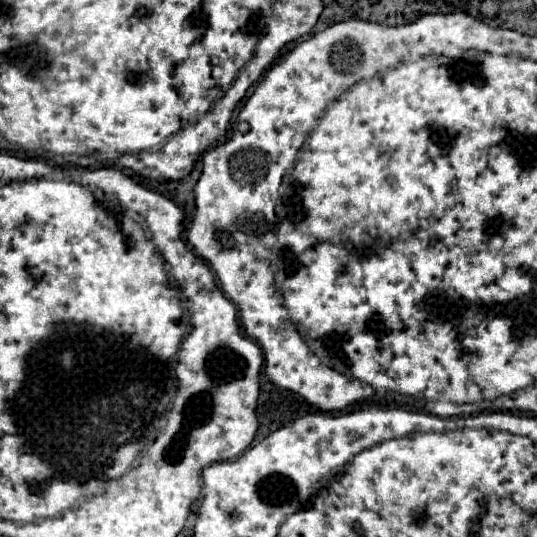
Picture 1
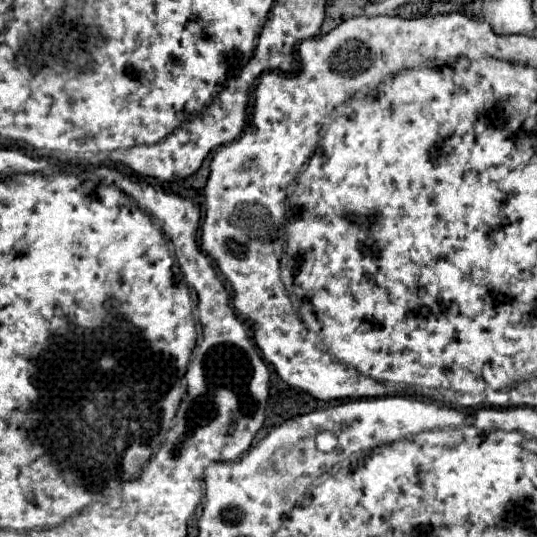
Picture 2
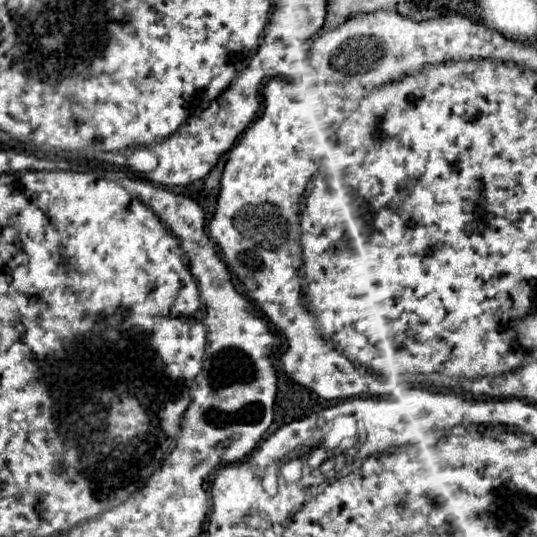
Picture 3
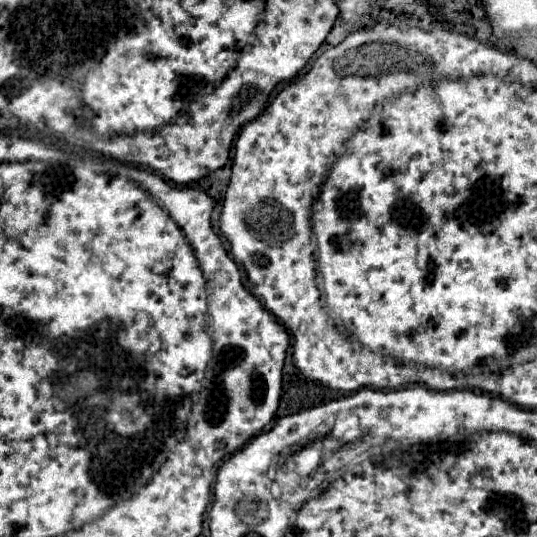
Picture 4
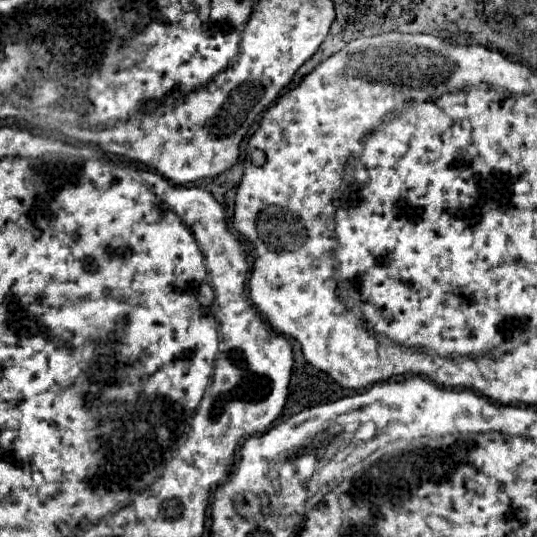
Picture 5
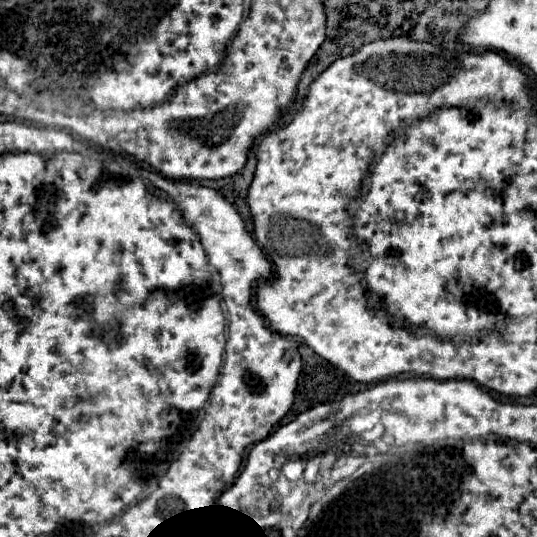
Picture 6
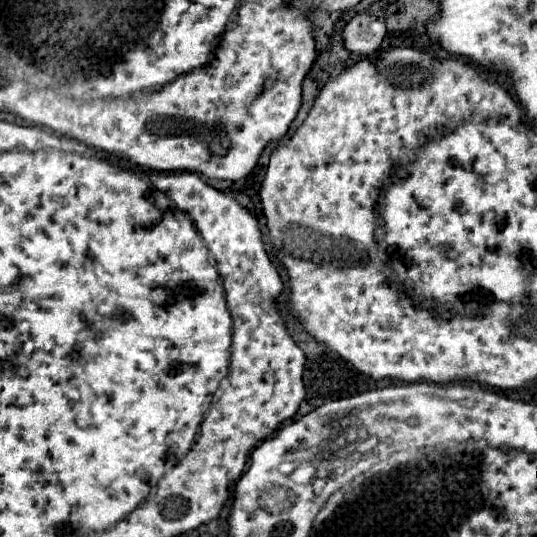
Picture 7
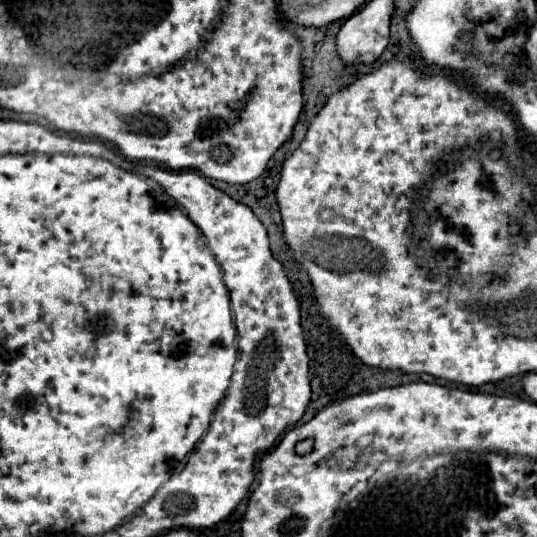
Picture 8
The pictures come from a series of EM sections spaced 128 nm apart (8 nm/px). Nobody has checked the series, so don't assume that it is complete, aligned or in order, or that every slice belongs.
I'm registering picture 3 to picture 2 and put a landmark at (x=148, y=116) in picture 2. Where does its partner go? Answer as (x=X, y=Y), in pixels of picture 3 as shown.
(x=149, y=120)

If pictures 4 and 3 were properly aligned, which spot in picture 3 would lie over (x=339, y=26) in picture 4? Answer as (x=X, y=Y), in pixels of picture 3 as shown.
(x=338, y=22)

